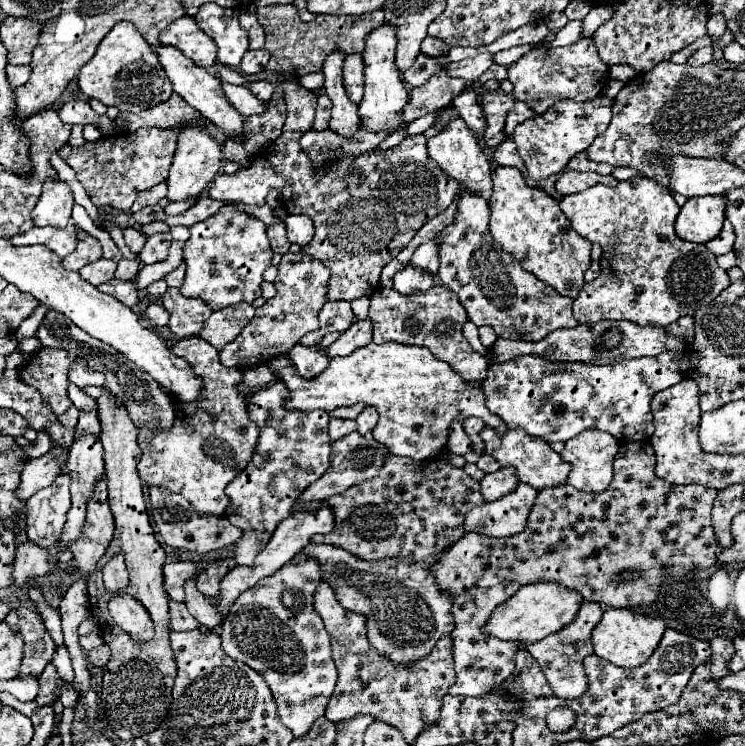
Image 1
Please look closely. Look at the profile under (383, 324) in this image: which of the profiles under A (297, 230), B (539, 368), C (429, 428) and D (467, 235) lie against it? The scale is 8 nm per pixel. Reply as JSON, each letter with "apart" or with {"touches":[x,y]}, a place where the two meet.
{"A":"apart","B":{"touches":[486,373]},"C":{"touches":[433,355]},"D":{"touches":[456,298]}}

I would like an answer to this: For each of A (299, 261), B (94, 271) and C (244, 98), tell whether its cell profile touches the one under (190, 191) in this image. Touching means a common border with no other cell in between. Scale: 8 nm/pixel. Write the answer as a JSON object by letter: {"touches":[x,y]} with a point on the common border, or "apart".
{"A":"apart","B":"apart","C":"apart"}

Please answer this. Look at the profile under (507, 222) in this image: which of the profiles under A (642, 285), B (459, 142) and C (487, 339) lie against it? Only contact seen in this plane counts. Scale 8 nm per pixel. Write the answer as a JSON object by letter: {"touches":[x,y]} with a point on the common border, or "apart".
{"A":{"touches":[571,225]},"B":{"touches":[492,186]},"C":"apart"}

